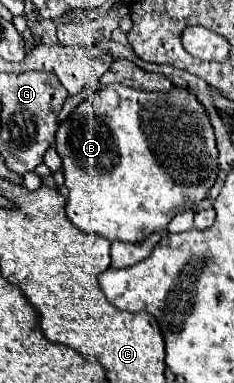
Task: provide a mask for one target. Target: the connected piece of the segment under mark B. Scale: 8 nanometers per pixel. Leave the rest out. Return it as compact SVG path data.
M107 85L97 89L95 93L91 93L83 103L79 103L71 115L59 123L57 135L55 135L55 149L63 161L63 177L65 177L65 185L69 189L69 197L67 197L67 217L71 219L73 225L77 225L83 231L101 235L109 241L127 241L127 243L137 243L147 239L151 233L161 231L169 225L171 221L171 213L173 209L181 211L181 209L189 209L189 207L197 207L197 203L207 195L207 189L213 185L215 177L217 177L217 147L215 147L215 137L213 137L213 129L209 123L209 117L203 109L203 105L197 101L195 93L191 93L189 89L183 87L175 87L173 93L145 93L139 89L129 89L125 85Z

